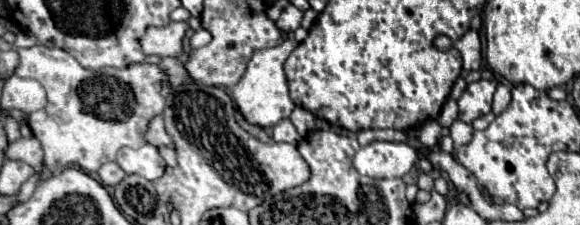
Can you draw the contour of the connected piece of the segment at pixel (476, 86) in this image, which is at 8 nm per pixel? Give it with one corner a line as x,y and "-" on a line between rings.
492,79
492,81
476,81
476,83
470,83
468,89
464,91
464,95
458,99
458,107
460,107
460,115
458,119
472,125
474,119
486,115
490,111
490,105
492,105
492,95
498,87
498,81

